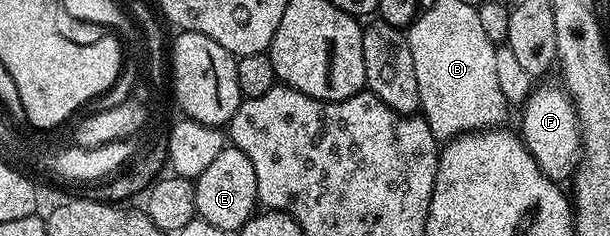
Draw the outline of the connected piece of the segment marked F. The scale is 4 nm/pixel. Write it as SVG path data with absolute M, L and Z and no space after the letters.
M538 84L523 104L521 129L519 136L531 151L535 163L552 181L565 183L577 171L577 162L581 160L581 128L577 122L577 112L573 100L560 84Z

